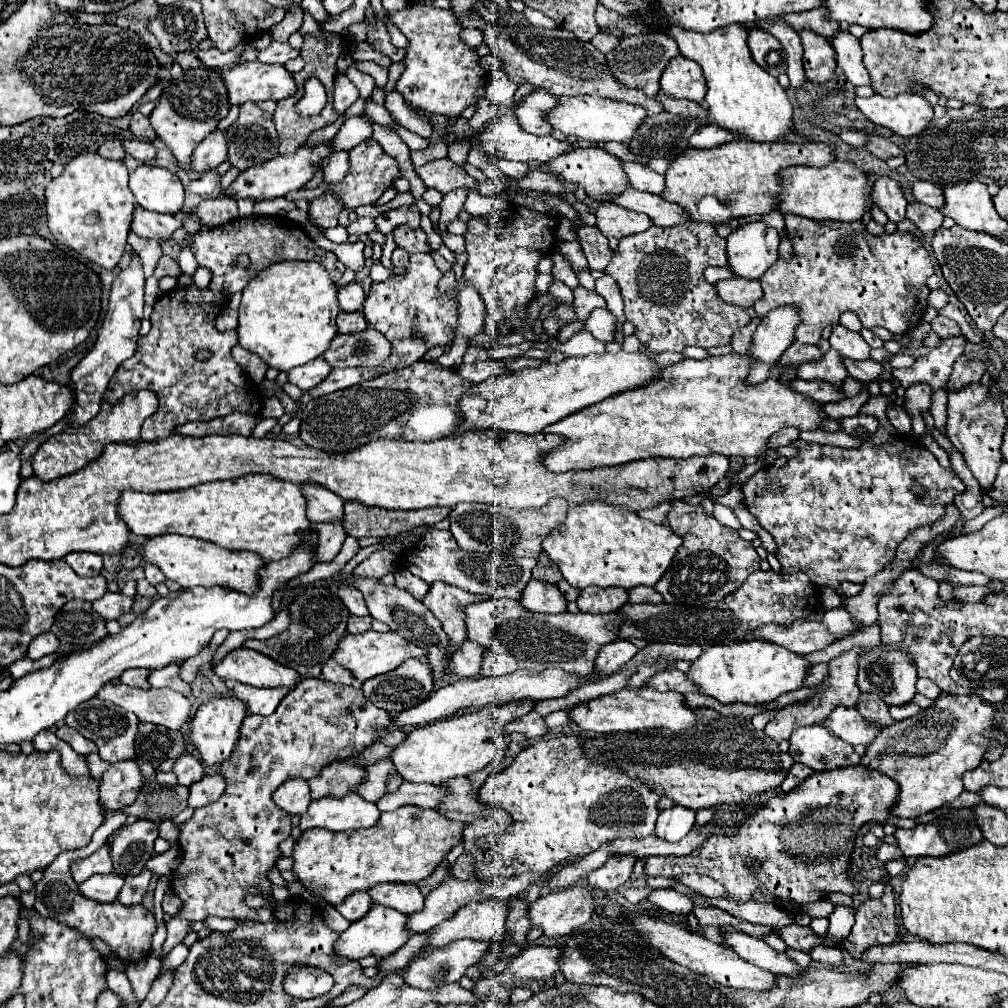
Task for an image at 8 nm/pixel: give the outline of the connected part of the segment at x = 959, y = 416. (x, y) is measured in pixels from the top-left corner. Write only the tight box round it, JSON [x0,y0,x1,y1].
[945,382,1007,492]

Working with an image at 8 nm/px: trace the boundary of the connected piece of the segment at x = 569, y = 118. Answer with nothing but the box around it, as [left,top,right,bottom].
[545,96,647,142]

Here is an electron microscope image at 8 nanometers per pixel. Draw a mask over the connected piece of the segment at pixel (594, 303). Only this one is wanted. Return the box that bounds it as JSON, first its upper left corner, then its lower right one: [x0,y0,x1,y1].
[573,286,605,320]

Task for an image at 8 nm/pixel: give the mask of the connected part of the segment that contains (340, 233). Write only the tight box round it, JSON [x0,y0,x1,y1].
[324,226,348,243]

